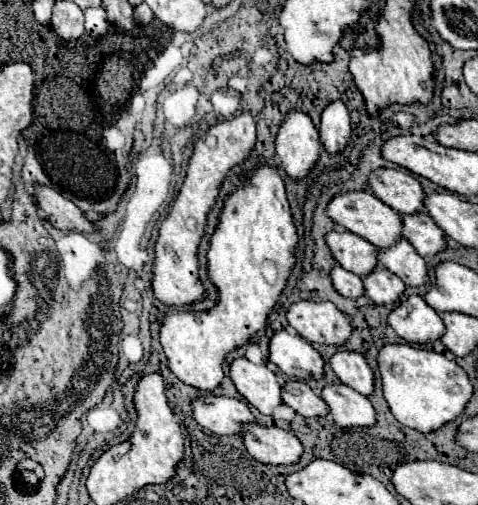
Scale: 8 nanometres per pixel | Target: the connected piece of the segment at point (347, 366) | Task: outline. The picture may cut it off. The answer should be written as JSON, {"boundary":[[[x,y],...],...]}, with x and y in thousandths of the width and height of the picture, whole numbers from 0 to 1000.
{"boundary":[[[711,693],[711,697],[695,701],[690,725],[720,760],[728,760],[732,768],[741,768],[745,776],[753,776],[762,784],[778,780],[782,741],[757,701],[732,697],[732,693]]]}

